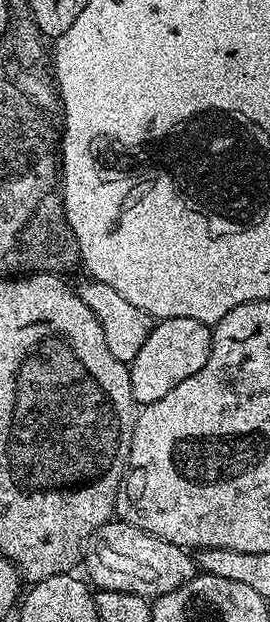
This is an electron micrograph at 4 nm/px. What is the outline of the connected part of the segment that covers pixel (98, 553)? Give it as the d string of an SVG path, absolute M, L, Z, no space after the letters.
M119 519L108 521L88 537L82 563L97 590L122 591L149 599L169 594L198 575L197 560L187 550Z

